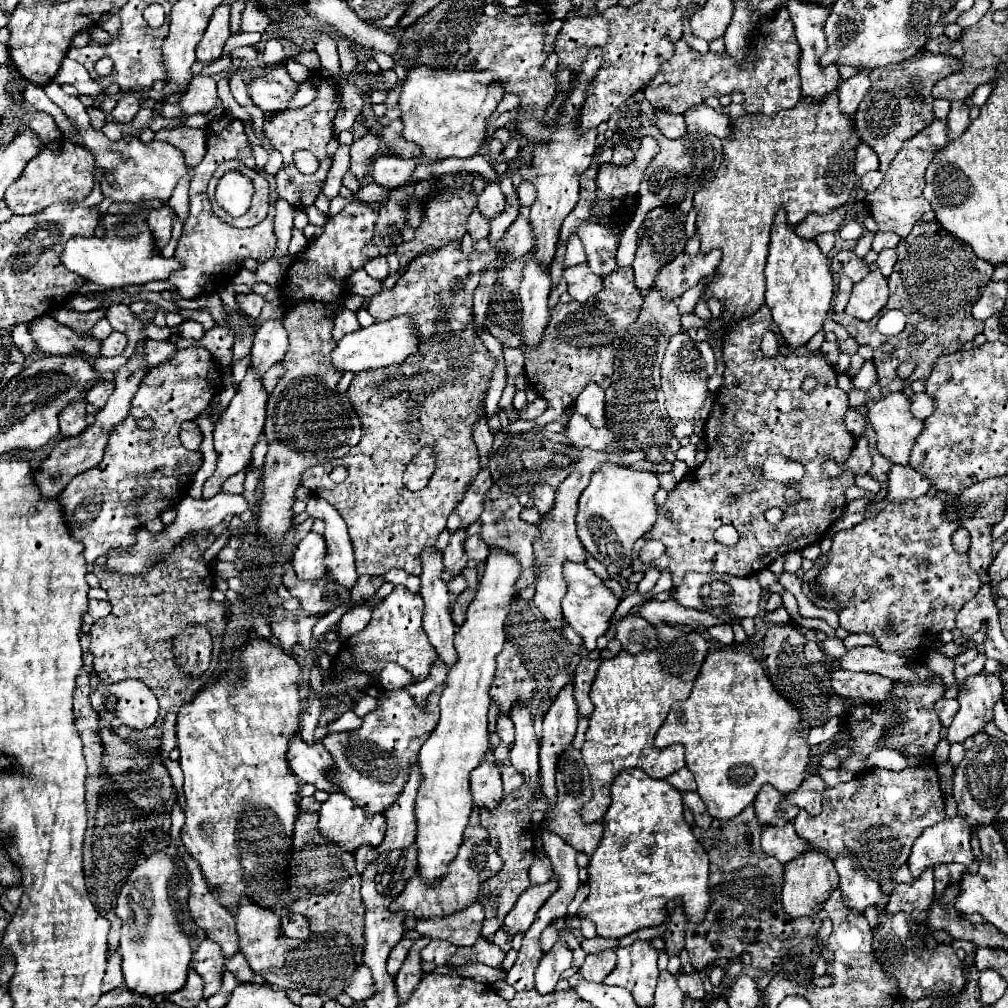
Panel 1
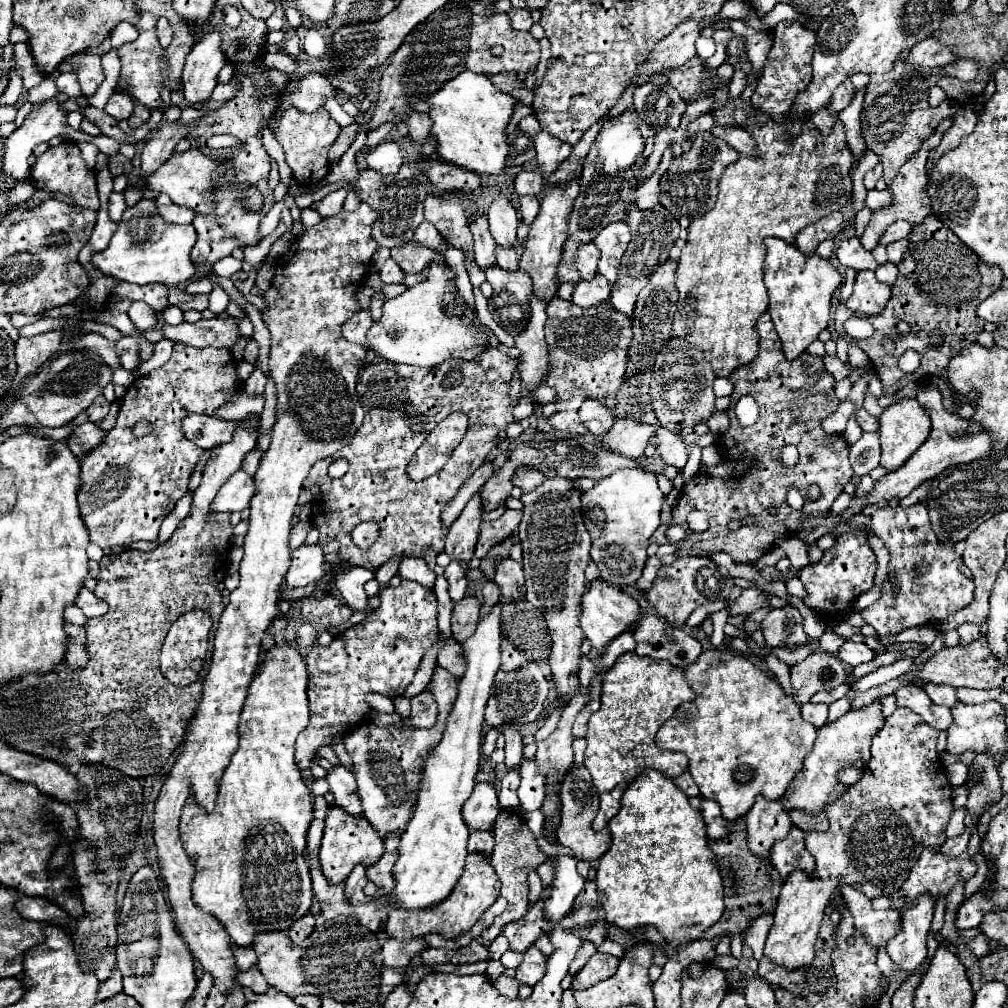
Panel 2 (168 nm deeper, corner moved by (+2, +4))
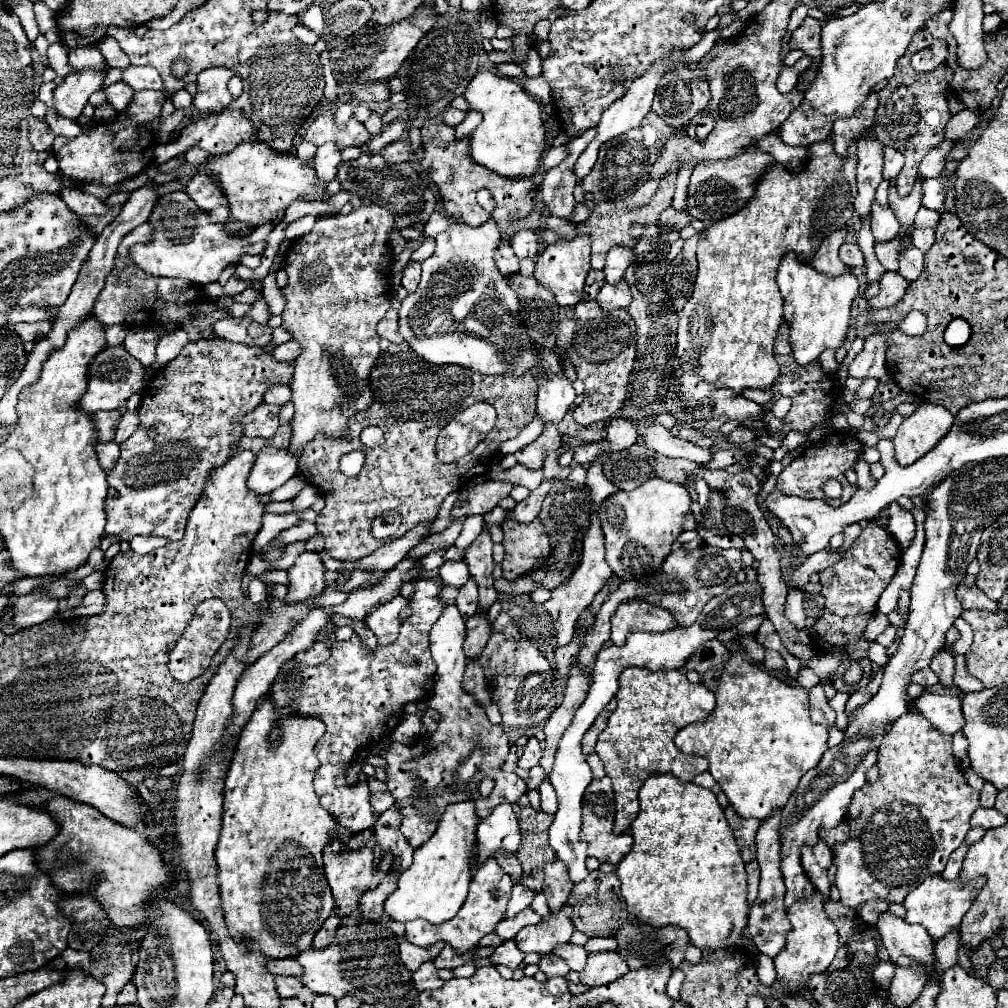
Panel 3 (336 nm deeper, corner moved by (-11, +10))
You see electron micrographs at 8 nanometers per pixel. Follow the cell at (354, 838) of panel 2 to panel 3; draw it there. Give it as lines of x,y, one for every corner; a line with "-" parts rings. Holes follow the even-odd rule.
374,839
368,841
366,847
358,849
358,851
346,851
342,849
338,855
332,853
330,847
324,849
324,871
326,871
326,879
328,879
328,885
332,889
332,895
334,895
334,901
336,901
336,915
338,917
348,917
356,907
358,907
358,901
360,901
360,895
368,889
374,889
382,879
384,875
388,873
390,865
392,865
392,857
384,857
382,863
380,863
380,869
374,871

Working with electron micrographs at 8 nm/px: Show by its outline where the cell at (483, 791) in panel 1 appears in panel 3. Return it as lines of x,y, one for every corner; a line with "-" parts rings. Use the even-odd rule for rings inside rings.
502,803
492,809
492,813
478,823
478,861
488,861
498,851
514,855
520,847
520,831
514,807

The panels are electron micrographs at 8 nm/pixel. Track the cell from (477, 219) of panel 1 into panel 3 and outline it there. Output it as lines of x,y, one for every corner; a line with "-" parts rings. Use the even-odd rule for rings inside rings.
502,241
500,247
498,247
498,251
496,251
496,267
500,269
500,273
502,275
508,275
508,277
516,275
518,273
518,263
520,261
514,255
510,243
508,241

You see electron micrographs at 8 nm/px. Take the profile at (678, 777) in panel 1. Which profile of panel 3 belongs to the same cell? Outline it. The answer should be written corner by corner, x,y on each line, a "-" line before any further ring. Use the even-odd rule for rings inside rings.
706,771
706,773
702,773
702,775
698,775
696,779
694,779
694,783
696,785
700,785
700,787
706,787
706,789
710,789
710,791
714,791
716,795
720,793
720,787
718,787
718,783
714,781
714,777

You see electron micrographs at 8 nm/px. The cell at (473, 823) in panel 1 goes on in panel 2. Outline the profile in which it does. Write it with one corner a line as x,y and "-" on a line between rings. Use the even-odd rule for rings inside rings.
471,831
469,841
467,841
467,849
469,851
481,851
487,857
493,851
493,835
491,831

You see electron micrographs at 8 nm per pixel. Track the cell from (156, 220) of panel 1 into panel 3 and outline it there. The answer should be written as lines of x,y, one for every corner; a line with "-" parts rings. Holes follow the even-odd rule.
198,173
190,179
186,193
196,201
196,205
210,213
210,219
216,223
232,225
228,213
228,199
220,193
220,185
216,181
208,181
208,173

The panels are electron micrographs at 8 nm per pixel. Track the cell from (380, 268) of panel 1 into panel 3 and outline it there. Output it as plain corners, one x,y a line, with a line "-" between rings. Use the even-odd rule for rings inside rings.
410,263
410,265
406,265
406,269
404,269
404,273
402,273
402,287
404,287
408,293
412,293
412,291
416,291
418,283
420,283
420,263

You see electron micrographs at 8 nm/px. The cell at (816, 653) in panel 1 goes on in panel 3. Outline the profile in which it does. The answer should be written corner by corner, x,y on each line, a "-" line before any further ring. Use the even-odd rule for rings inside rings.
816,685
810,689
810,715
814,723
820,723
828,729
836,725
836,711
828,705
822,685

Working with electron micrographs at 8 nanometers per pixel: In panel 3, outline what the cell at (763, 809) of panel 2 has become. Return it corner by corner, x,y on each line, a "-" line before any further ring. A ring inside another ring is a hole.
774,811
772,817
762,821
758,835
756,835
756,861
760,863
760,889
758,897
752,903
750,917
748,917
748,937
754,941
760,953
776,957
780,949
784,947
786,935
790,931
790,921
786,919
786,907
784,907
784,879
780,877
780,811

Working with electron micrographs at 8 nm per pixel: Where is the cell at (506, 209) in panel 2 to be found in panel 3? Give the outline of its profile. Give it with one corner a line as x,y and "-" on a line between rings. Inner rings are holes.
518,231
512,239
512,249
520,259
536,257
540,253
540,237
534,231

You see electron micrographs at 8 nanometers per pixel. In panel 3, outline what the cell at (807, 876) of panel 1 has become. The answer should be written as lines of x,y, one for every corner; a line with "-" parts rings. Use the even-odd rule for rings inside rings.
818,891
808,899
796,901
788,909
788,919
792,923
792,931
788,933
788,941
784,949
776,955
774,965
776,965
778,981
782,983
784,991
800,993
808,989
808,981
814,973
824,973
832,965
838,951
838,933
834,923
824,913
824,895

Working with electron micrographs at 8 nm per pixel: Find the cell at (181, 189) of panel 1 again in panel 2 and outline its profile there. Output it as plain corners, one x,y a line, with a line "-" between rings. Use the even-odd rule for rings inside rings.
141,199
135,207
125,209
123,215
131,215
131,219
121,219
109,247
91,257
91,265
95,269
103,271
103,275
137,285
163,283
169,287
185,283
193,277
195,267
189,259
191,247
195,245
193,225
175,225
163,221
157,215
153,199
-
147,253
151,253
151,257
147,257

